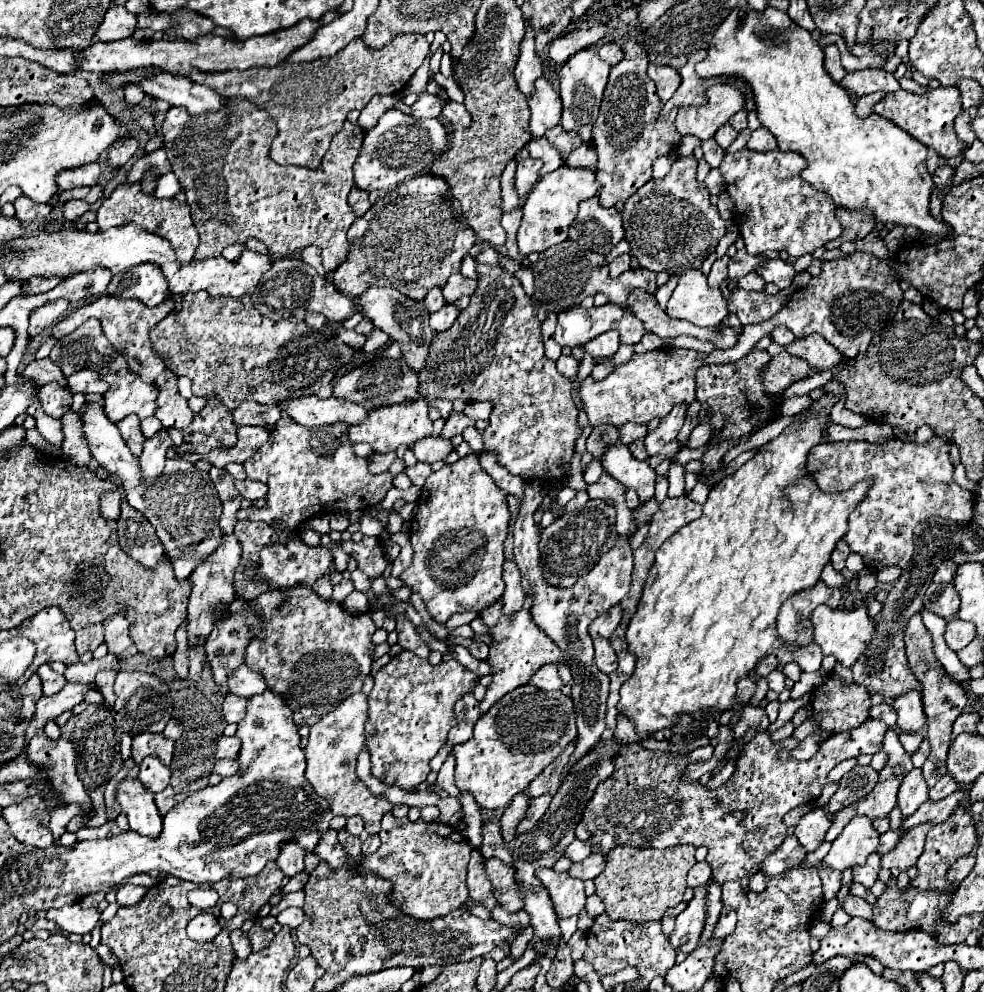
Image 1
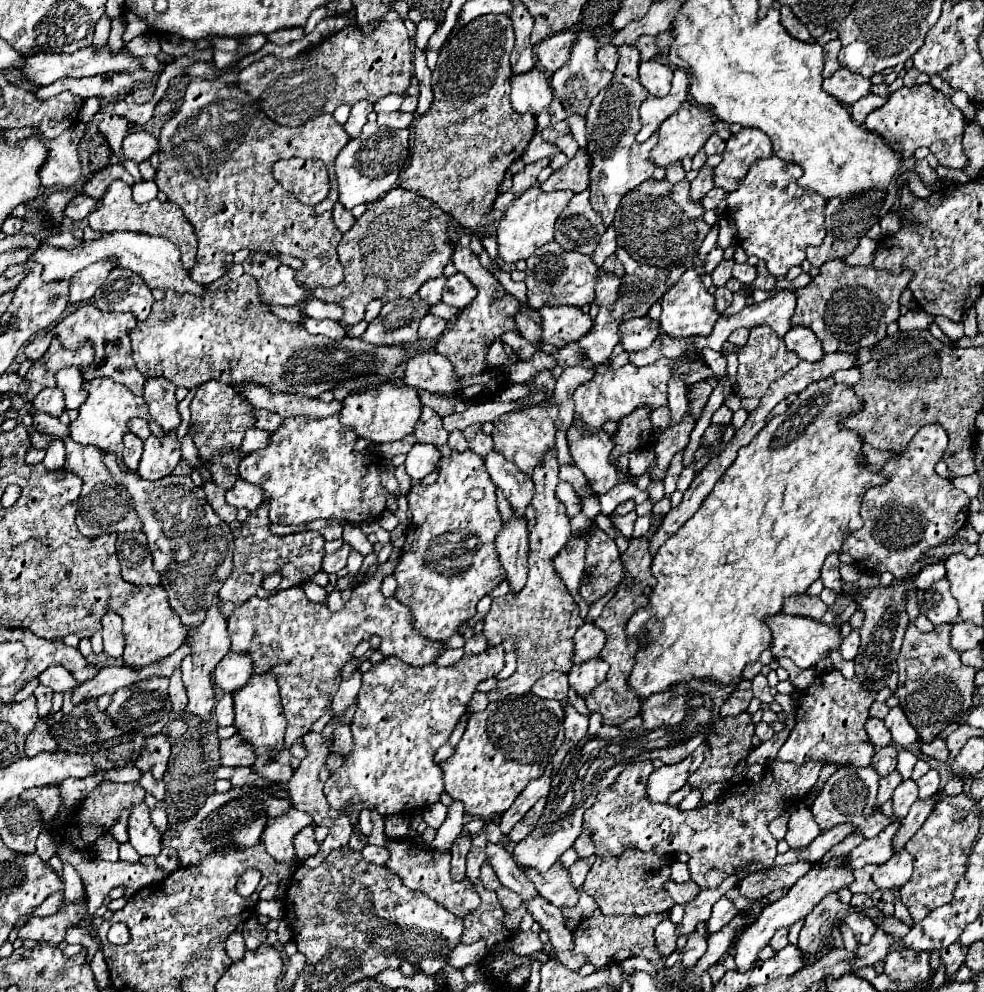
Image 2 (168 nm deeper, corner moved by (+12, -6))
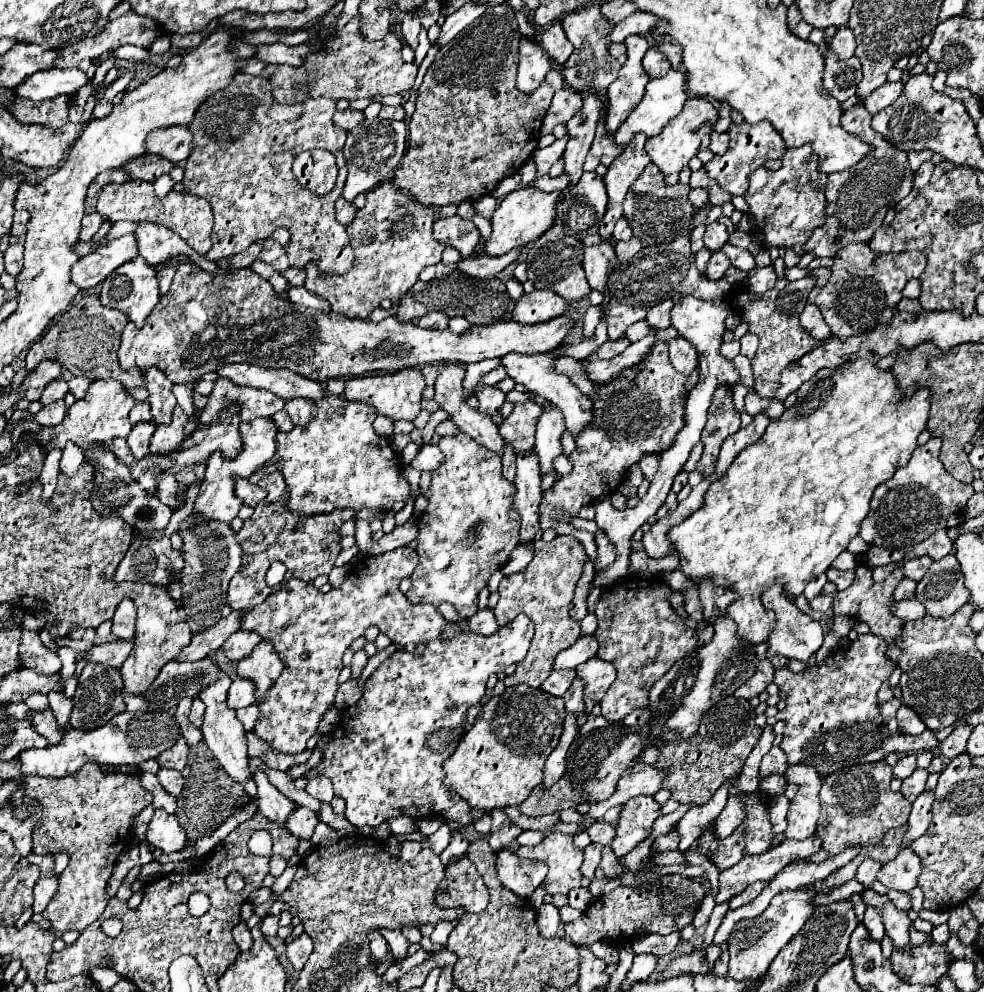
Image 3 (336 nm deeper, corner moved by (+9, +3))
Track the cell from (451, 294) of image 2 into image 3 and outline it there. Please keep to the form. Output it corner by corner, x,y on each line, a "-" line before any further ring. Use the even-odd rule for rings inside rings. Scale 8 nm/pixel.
515,249
513,253
507,253
503,257
489,257
489,255
475,255
469,259
461,259
457,263
457,269
473,279
485,281
495,277
499,271
503,271
511,261
515,261
519,257
521,249

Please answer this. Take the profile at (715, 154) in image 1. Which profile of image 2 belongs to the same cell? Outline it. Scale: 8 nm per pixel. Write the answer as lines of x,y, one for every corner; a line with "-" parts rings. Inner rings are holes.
700,168
698,178
692,182
690,188
690,198
694,202
700,202
704,198
706,192
710,192
714,188
714,180
712,180
712,168

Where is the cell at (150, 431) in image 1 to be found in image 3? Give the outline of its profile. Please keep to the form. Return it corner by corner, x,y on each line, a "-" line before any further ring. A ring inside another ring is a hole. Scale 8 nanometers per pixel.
135,403
135,407
129,413
129,421
131,423
141,423
141,421
153,421
151,417
151,409
149,403

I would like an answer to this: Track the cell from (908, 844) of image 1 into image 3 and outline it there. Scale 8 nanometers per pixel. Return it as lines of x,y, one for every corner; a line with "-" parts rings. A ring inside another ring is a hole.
911,847
903,849
893,861
885,863
879,873
877,879
887,887
887,889
895,889
895,891
911,891
917,885
917,877
921,871
921,861
919,857
913,853

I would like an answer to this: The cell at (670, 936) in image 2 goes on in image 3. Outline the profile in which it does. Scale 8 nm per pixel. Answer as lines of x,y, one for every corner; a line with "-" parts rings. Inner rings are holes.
673,931
669,935
647,935
647,937
639,937
637,941
633,941
633,953
653,953
655,957
663,957
669,955
675,945
681,941
681,931

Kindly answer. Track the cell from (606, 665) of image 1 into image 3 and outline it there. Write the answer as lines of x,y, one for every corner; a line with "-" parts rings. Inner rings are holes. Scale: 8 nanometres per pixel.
593,657
581,665
577,665
577,677
585,683
583,687
583,701
585,701
585,711
591,713
593,705
601,701
609,685
615,681
615,669
613,663
607,663
599,657

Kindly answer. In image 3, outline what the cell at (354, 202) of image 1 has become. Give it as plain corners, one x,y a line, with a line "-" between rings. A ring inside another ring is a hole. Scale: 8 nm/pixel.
339,197
335,201
335,211
337,211
337,221
341,225
345,225
345,227
355,219
355,213
357,213
357,209
353,207
353,203
351,201
345,201
343,197

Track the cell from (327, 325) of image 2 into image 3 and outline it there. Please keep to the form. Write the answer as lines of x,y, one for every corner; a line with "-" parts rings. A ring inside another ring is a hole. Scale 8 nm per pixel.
291,287
289,289
289,301
293,301
295,305
303,305
303,307
311,307
311,309
319,309
319,311
329,311
329,303
321,297
315,297
313,293
309,293
305,287

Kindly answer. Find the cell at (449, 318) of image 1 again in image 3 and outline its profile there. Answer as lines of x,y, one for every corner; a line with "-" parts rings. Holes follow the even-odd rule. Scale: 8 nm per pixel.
433,311
433,313
427,313
427,315
423,315
421,319
419,319
419,325
421,327
425,327
425,329
447,329
447,315
445,313
437,313
437,311

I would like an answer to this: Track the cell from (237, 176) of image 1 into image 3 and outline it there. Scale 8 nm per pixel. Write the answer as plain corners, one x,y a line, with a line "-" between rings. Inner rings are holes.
237,73
225,89
217,91
217,105
221,105
221,109
225,109
225,105
229,105
229,109
245,109
245,113
249,113
249,105
253,105
257,129
253,129
253,133
241,133
239,137
237,133
193,133
191,153
181,183
185,193
207,199
215,215
211,231
213,247
205,259
229,259
239,251
245,251
251,243
269,239
275,229
285,227
291,233
291,243
286,249
291,267
305,269
307,263
315,263
319,273
345,275
353,265
353,249
345,227
335,219
333,205
341,197
347,177
341,151
347,133
331,119
337,111
335,101
321,97
285,107
273,101
269,79
-
233,97
237,97
237,101
233,101
-
317,147
331,151
341,171
337,185
325,197
301,189
291,173
293,157

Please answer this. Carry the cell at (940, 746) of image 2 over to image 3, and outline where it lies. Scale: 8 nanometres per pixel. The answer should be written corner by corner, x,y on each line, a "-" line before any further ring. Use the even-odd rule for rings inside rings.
859,635
849,647
835,649
821,667
809,667
801,673
791,673
787,667
775,671
779,691
787,693
787,707
777,713
785,721
781,749
787,761
813,765
821,775
837,769
875,763
889,753
919,753
935,751
941,741
933,731
925,729
921,735
889,733
879,717
877,691
889,679
895,663
885,657
885,641
877,635

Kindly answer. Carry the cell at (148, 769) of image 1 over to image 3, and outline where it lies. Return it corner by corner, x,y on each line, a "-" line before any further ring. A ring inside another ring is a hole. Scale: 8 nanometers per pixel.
159,769
157,771
157,777
159,777
159,783
165,787
167,793
171,795
179,795
181,789
183,789
183,777
179,771
173,771
173,769

